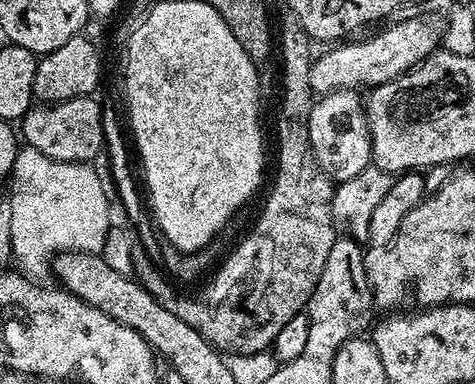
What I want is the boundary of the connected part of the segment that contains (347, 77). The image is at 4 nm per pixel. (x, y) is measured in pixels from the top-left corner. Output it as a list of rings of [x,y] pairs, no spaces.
[[[404,19],[401,23],[389,22],[385,31],[362,39],[358,43],[343,42],[332,45],[325,55],[317,54],[309,70],[310,85],[317,96],[328,95],[331,91],[371,89],[382,85],[399,75],[405,75],[428,58],[442,43],[442,31],[428,19]]]

